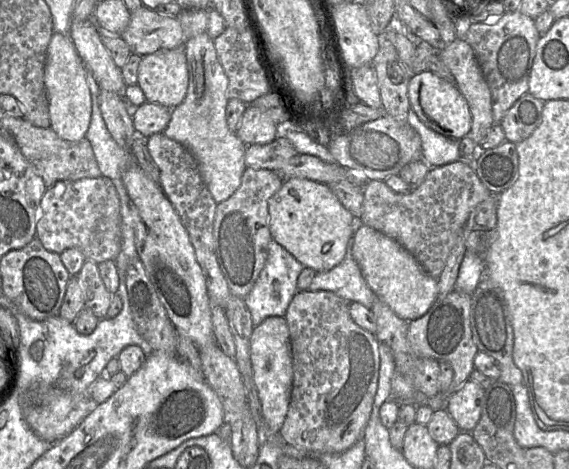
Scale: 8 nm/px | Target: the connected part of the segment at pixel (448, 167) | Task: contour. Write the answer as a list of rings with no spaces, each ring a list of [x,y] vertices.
[[[464,160],[430,168],[424,182],[410,194],[398,194],[380,180],[368,181],[363,192],[362,224],[396,240],[437,280],[470,213],[492,195]]]

